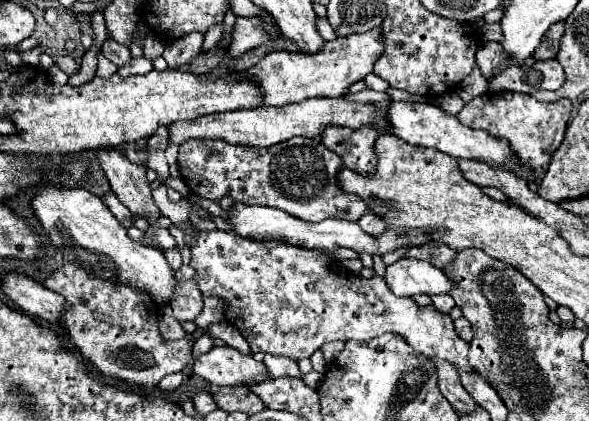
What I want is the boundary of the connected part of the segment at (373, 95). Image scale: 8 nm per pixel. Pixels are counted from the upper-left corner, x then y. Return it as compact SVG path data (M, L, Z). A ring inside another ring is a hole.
M365 88L361 92L358 92L356 94L350 94L346 95L348 99L351 99L351 101L361 101L361 102L389 102L390 98L386 92L377 92L373 91L371 89Z

